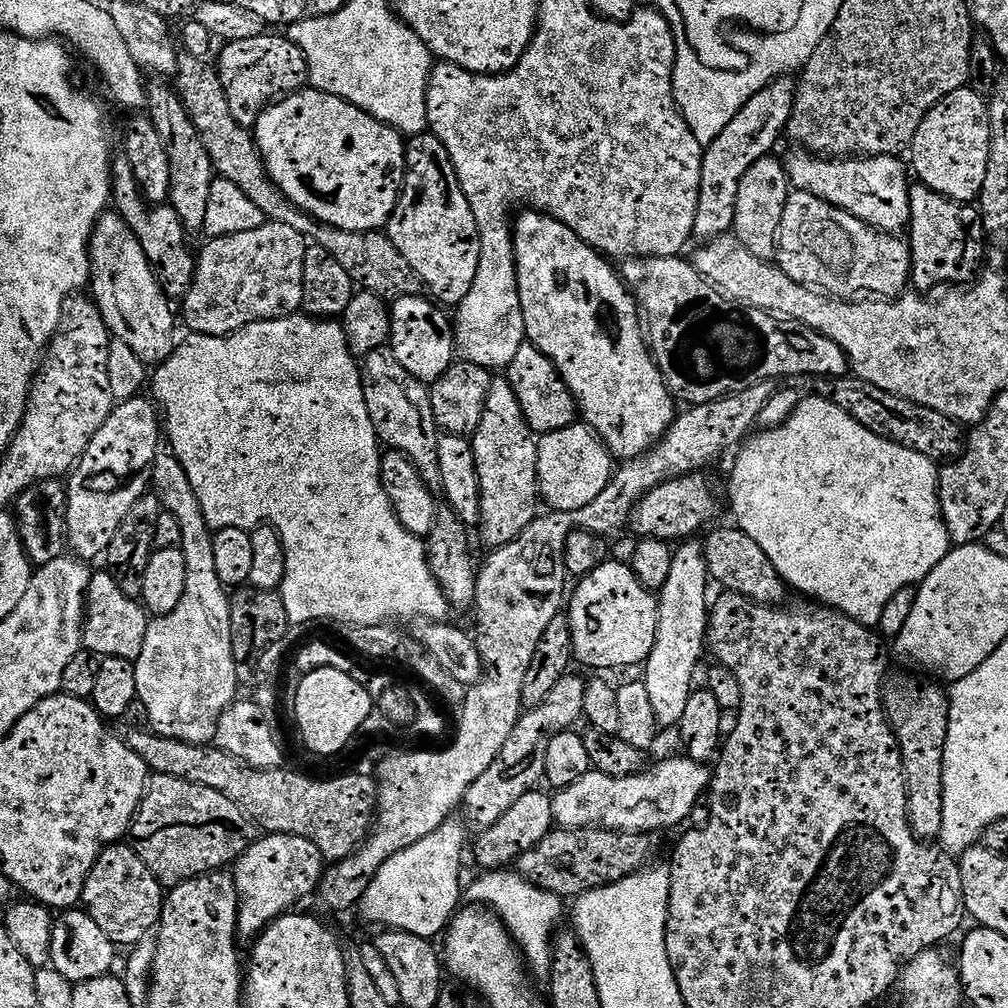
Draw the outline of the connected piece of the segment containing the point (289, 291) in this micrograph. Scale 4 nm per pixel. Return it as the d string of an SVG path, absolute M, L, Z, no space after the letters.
M265 222L258 226L258 230L246 230L246 234L234 234L233 236L218 236L207 241L209 244L199 250L198 259L195 261L195 275L192 277L190 287L187 289L188 297L184 300L184 320L188 323L188 332L202 336L231 336L240 328L248 324L257 324L263 320L280 320L283 316L295 316L304 307L304 264L310 255L306 237L298 230L294 230L285 224Z

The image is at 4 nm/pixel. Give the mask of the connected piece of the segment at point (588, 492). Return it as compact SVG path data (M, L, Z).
M548 434L543 437L544 440L541 442L540 446L535 449L534 461L535 470L538 477L539 491L542 496L549 500L550 503L556 504L552 506L568 506L571 505L573 509L587 509L589 505L595 505L597 503L600 495L608 488L608 483L614 480L614 472L612 476L612 463L614 463L614 457L607 448L604 447L603 443L599 439L591 438L580 449L576 452L576 469L572 472L572 464L570 461L566 460L563 462L560 455L563 454L564 448L560 445L560 440L553 434Z

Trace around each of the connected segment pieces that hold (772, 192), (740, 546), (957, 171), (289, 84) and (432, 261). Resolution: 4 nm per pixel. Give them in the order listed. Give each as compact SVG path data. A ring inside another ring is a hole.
M769 154L761 160L756 160L750 170L742 178L736 195L736 213L732 223L732 232L739 247L745 248L754 258L775 261L776 242L780 234L780 223L784 208L790 195L790 181L783 163L775 160L775 155Z
M730 527L718 530L704 540L704 556L711 581L720 584L730 592L740 594L753 603L770 606L781 603L783 583L776 569L766 557L765 551L740 529Z
M965 86L954 90L938 102L922 118L922 126L910 145L910 168L921 185L956 204L971 205L979 201L982 182L986 182L986 166L990 162L989 101Z
M287 35L230 40L220 52L218 71L230 110L241 122L254 122L269 104L294 95L309 83L308 63L302 50Z
M431 134L421 135L413 139L410 144L410 171L406 176L406 188L412 191L412 201L403 205L402 211L396 219L387 225L387 235L391 236L394 246L406 258L406 262L416 273L419 283L433 288L440 295L439 303L444 306L457 306L463 302L473 287L477 284L481 268L479 234L475 226L476 211L468 195L462 190L458 174L454 170L454 162L442 146L437 136Z

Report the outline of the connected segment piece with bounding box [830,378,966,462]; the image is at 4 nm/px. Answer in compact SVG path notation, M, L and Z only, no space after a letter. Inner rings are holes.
M840 378L833 384L836 385L830 394L831 402L854 417L862 426L866 426L866 430L928 456L933 462L951 461L965 451L965 429L946 414L922 408L859 378Z

